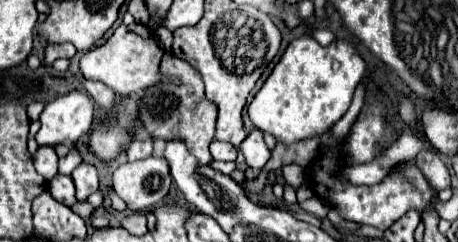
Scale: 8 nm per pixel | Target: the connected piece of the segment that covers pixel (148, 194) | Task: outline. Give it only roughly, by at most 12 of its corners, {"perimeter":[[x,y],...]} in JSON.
{"perimeter":[[164,158],[126,162],[114,192],[130,212],[154,208],[170,190]]}

